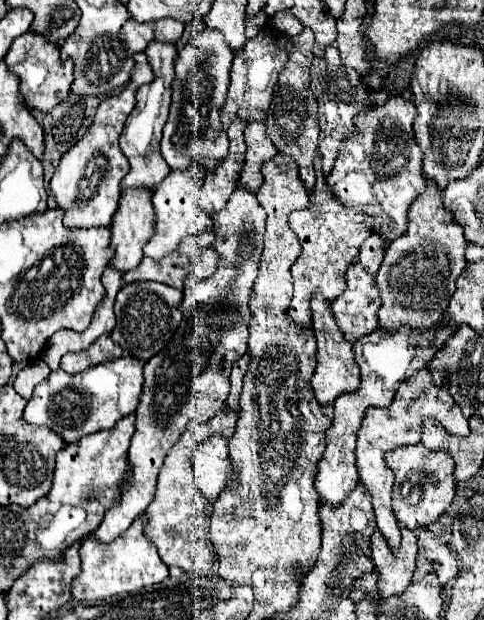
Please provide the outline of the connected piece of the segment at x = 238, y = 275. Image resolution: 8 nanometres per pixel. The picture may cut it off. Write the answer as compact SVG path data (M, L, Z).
M237 186L233 195L229 197L225 209L221 213L211 213L213 229L215 229L215 241L213 249L219 253L217 271L203 279L203 281L191 281L189 287L183 291L183 321L173 335L173 341L151 357L145 363L145 385L141 393L141 403L137 407L137 431L131 437L129 447L129 461L133 465L133 481L131 487L121 495L121 503L117 503L113 509L105 513L105 519L101 527L93 533L99 541L113 541L125 529L147 509L147 505L153 501L155 489L157 489L157 475L163 465L163 459L167 451L179 441L179 437L185 433L187 425L195 421L195 415L199 415L199 423L207 421L203 409L223 409L227 395L229 395L229 373L233 363L247 353L247 337L249 337L249 297L253 291L253 283L257 279L257 261L261 261L261 245L263 245L263 233L265 233L265 209L261 209L256 196L242 187Z

